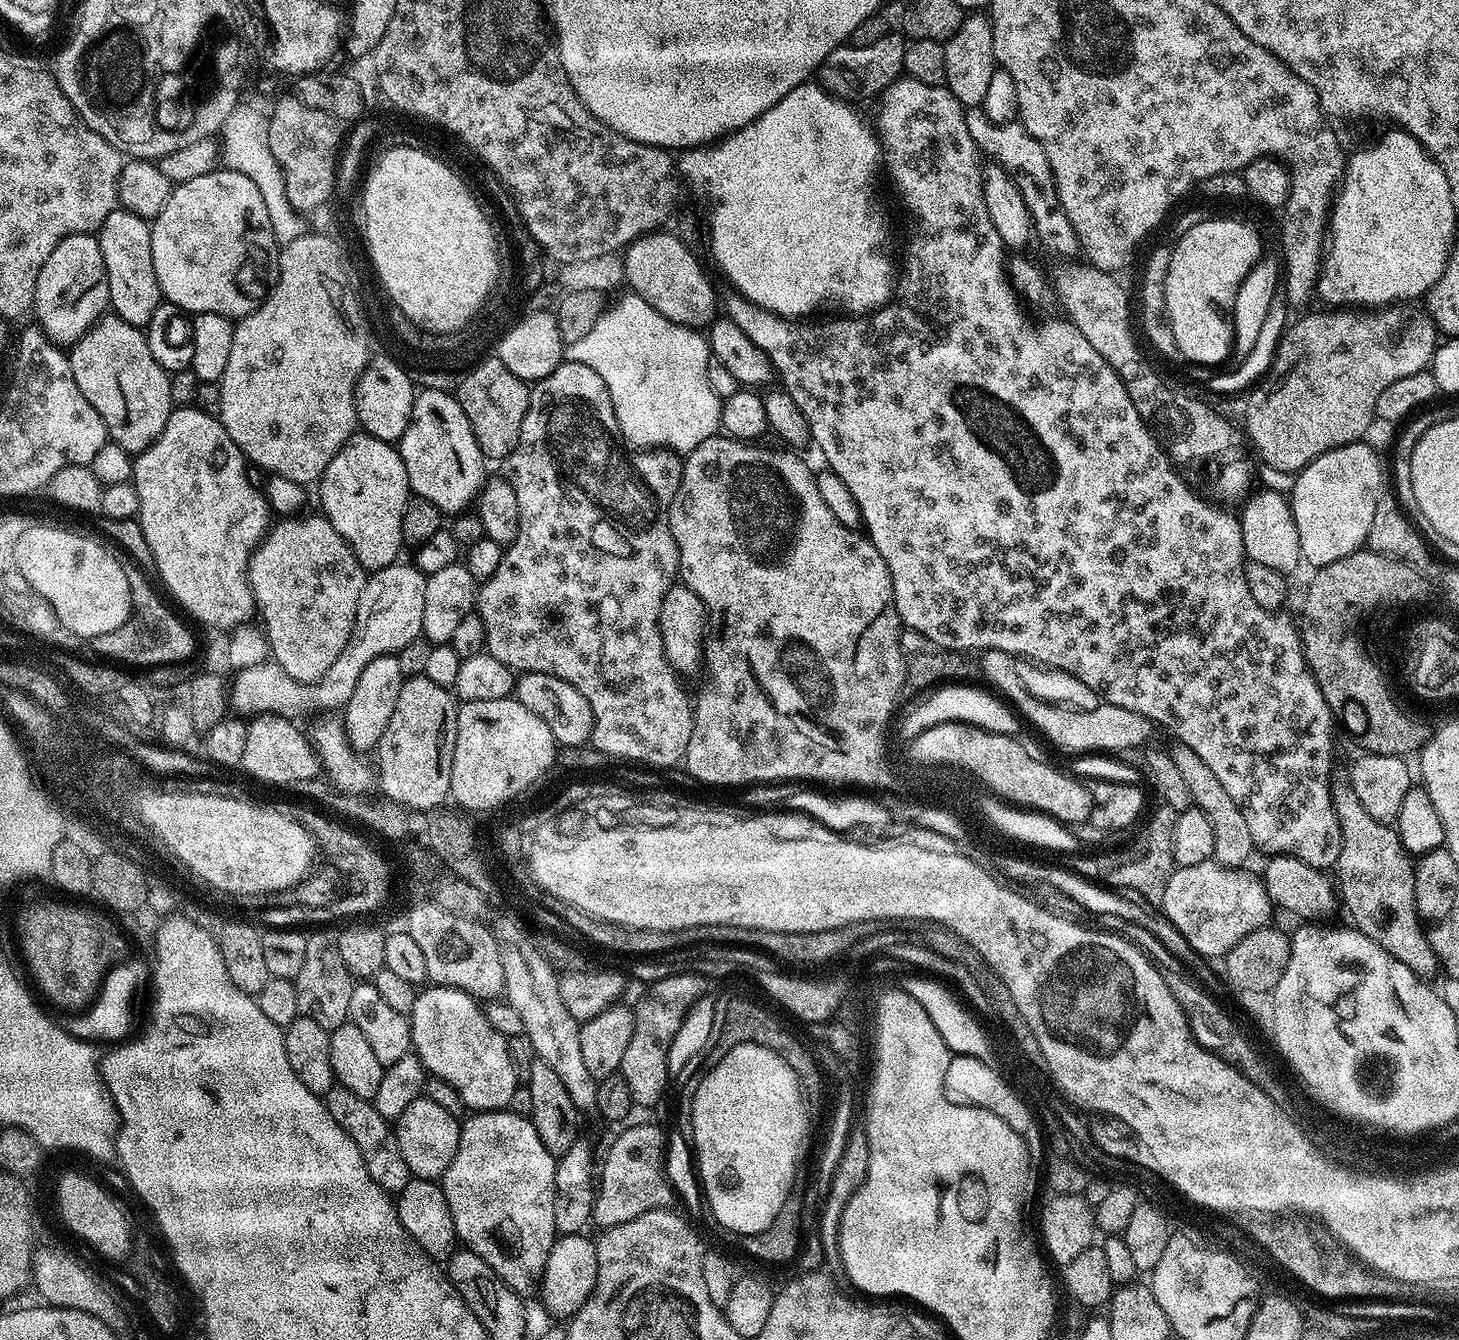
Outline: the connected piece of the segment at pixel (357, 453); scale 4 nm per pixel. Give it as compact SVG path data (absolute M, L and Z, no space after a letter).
M367 434L352 435L340 447L338 454L330 458L330 466L326 466L326 470L320 475L319 488L319 511L330 522L330 526L334 526L338 534L342 534L342 538L365 570L374 573L401 559L400 548L405 547L402 538L402 514L408 508L410 489L406 478L406 466L399 451L389 441L379 440Z

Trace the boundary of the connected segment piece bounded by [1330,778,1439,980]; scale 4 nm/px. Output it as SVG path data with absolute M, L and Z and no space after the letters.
M1346 778L1336 779L1330 786L1332 806L1338 818L1339 829L1342 830L1342 850L1339 851L1338 862L1334 866L1337 872L1338 892L1344 907L1351 918L1351 925L1371 941L1378 943L1392 957L1398 958L1416 976L1429 979L1439 969L1439 960L1428 942L1423 923L1416 914L1416 899L1414 898L1415 863L1405 850L1399 833L1387 824L1380 824L1363 809L1351 783Z

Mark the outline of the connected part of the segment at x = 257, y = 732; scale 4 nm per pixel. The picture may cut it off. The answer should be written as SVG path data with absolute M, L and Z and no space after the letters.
M254 716L247 721L246 750L240 768L264 784L290 786L299 779L314 779L322 772L322 763L313 741L304 737L299 723L287 716Z

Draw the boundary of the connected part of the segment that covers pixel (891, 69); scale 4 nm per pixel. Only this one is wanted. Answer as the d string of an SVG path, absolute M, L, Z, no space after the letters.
M889 31L874 46L841 46L835 48L818 69L818 83L825 92L835 96L837 100L856 102L856 99L868 100L879 97L881 92L901 79L904 72L904 49L906 40L899 31Z

